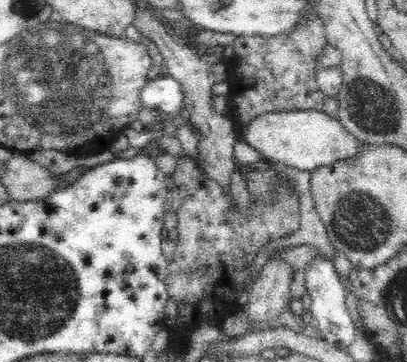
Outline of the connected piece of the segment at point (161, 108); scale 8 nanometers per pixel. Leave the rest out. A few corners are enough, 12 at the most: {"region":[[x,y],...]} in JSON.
{"region":[[163,72],[140,91],[142,108],[180,115],[182,84]]}

